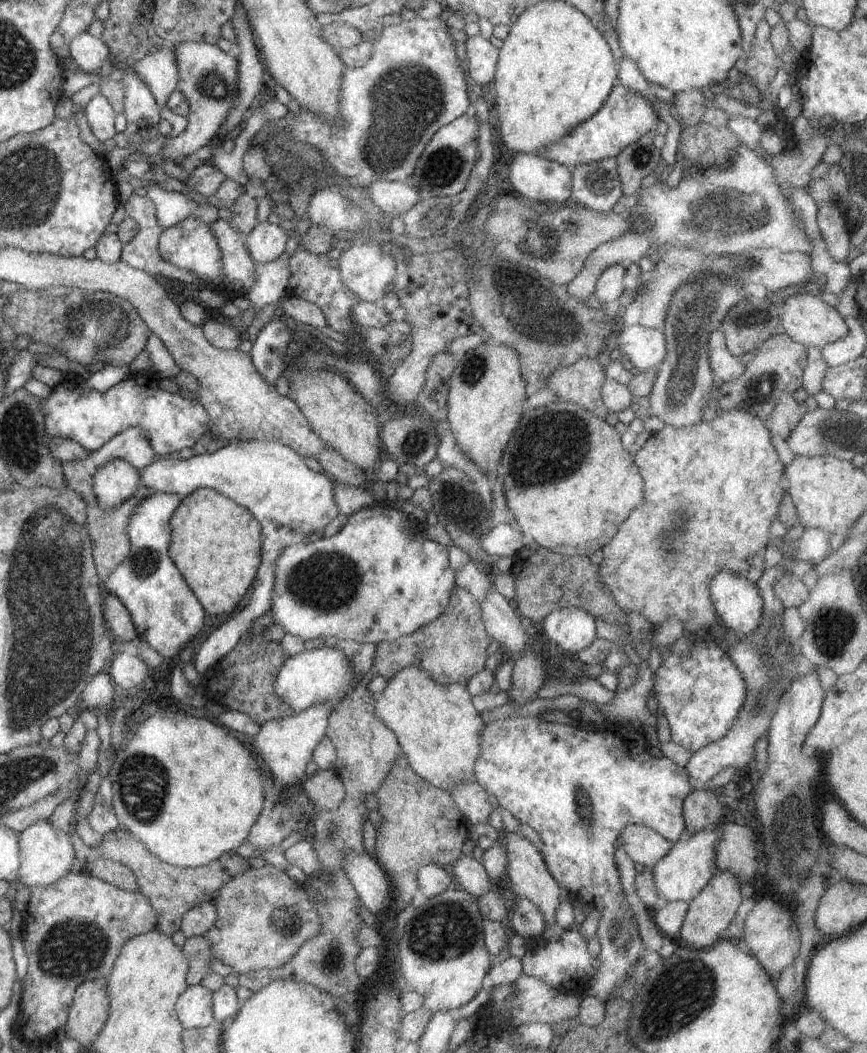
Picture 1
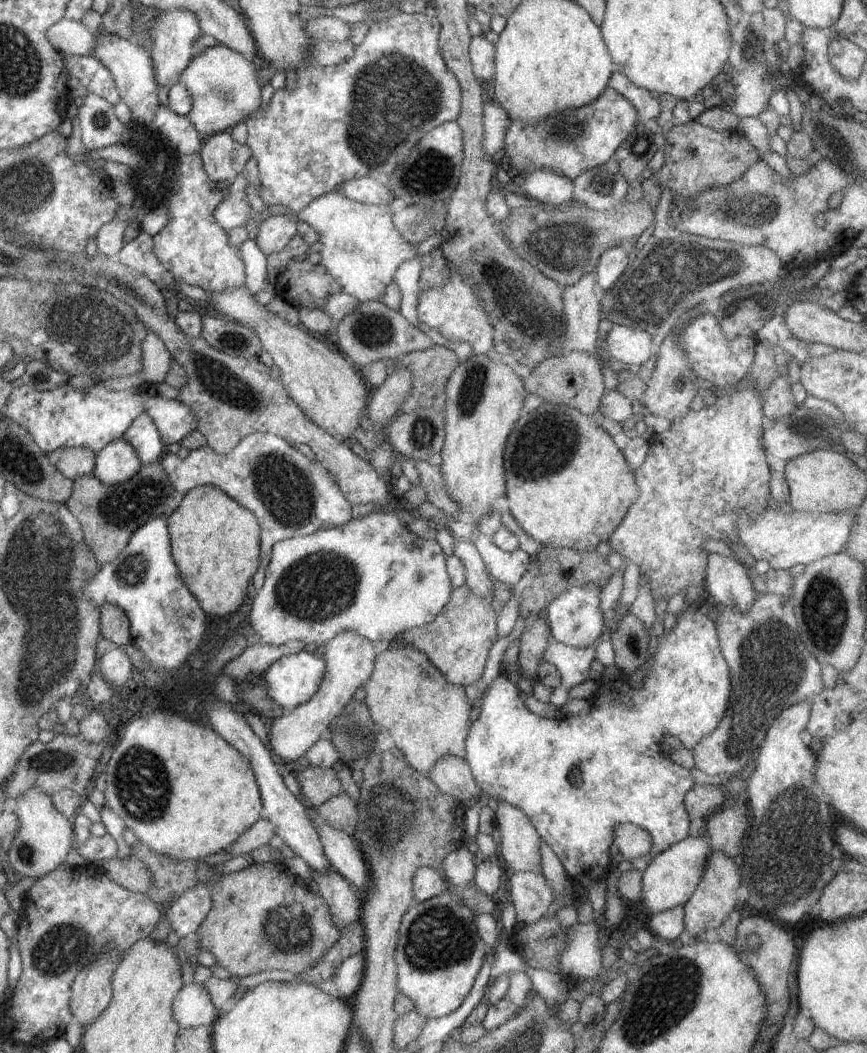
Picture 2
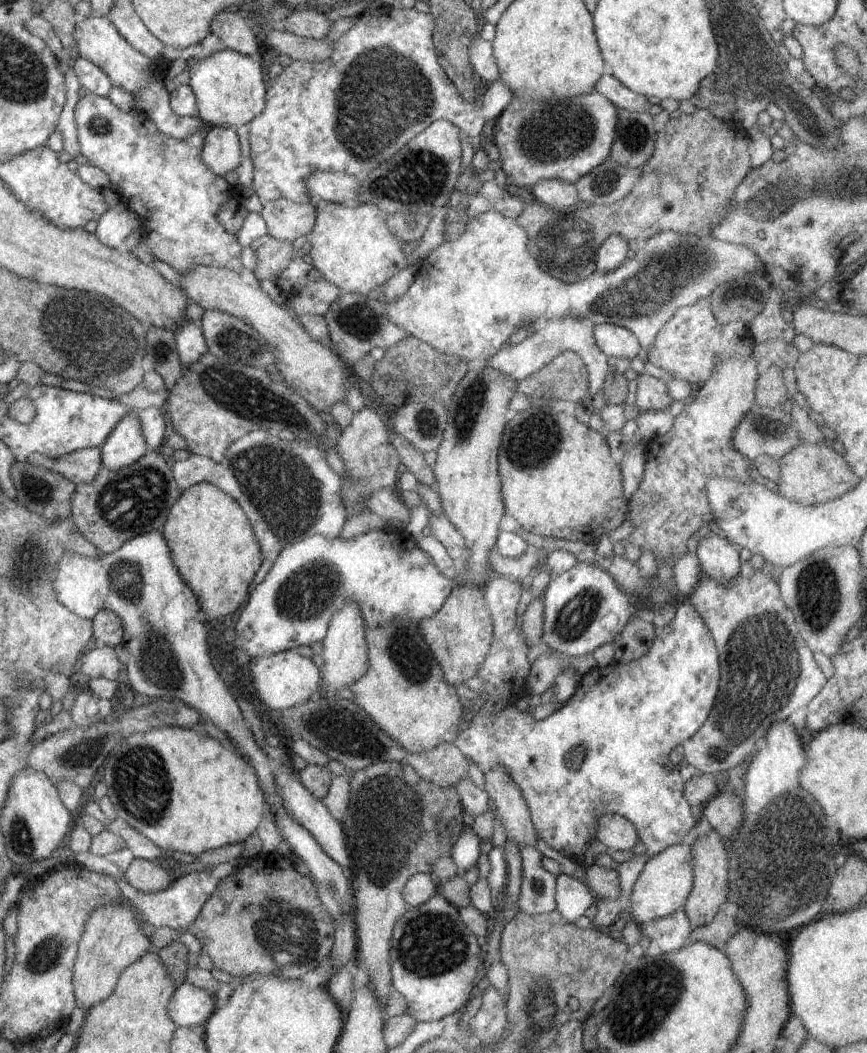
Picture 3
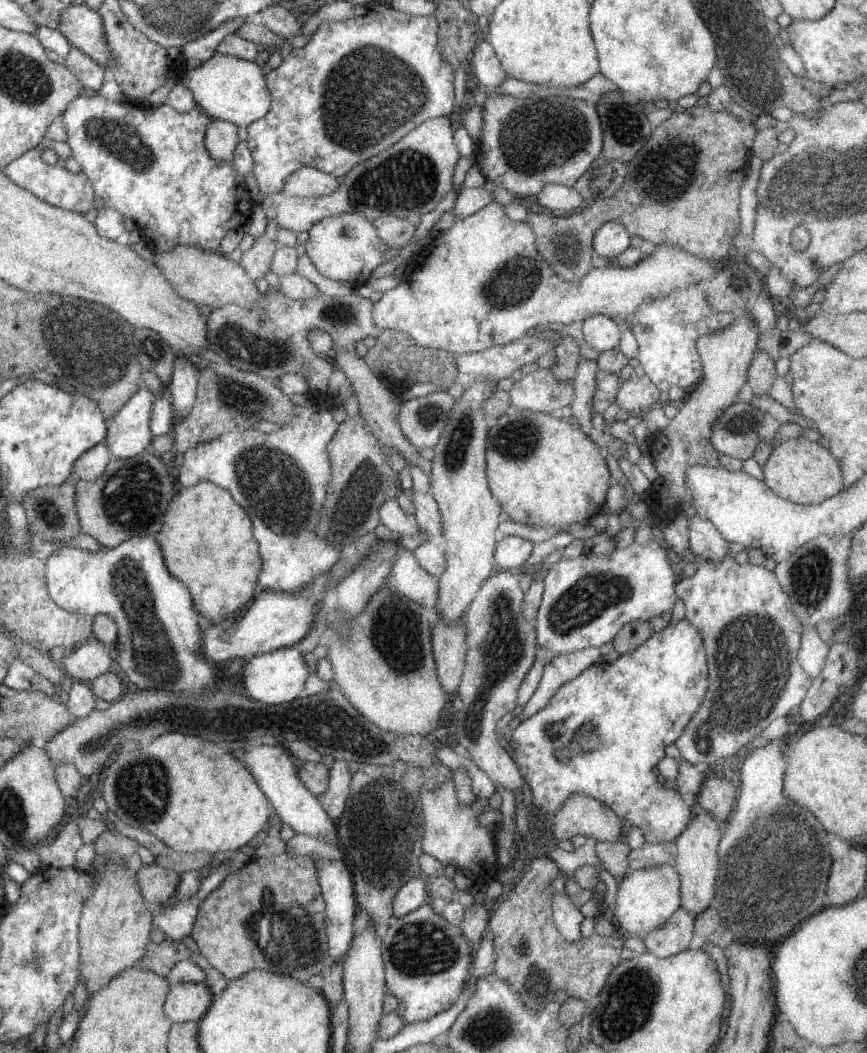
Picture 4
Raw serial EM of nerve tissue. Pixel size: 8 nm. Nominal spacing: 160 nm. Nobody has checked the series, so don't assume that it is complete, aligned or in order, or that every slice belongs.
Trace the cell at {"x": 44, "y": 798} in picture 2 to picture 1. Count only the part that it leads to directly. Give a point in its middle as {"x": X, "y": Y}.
{"x": 47, "y": 854}

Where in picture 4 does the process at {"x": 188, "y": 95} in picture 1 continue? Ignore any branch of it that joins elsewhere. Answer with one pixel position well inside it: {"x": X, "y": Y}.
{"x": 228, "y": 88}

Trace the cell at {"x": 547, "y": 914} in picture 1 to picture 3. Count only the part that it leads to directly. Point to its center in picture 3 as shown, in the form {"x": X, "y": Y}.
{"x": 510, "y": 806}

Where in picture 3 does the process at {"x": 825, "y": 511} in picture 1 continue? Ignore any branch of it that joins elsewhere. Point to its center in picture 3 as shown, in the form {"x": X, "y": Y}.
{"x": 812, "y": 475}

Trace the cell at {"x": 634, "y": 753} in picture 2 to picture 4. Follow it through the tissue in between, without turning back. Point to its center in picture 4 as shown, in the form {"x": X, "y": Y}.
{"x": 602, "y": 736}

